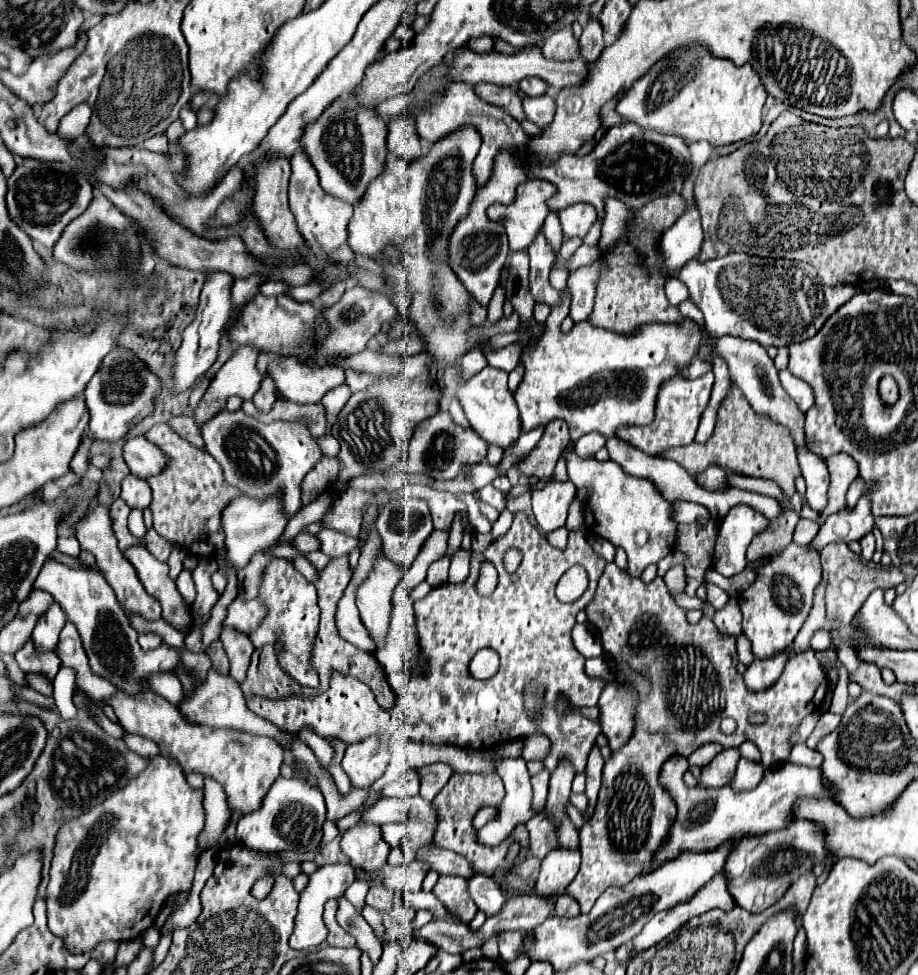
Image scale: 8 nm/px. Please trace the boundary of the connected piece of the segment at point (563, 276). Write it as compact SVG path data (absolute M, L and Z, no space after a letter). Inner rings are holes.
M557 259L557 267L551 271L549 275L549 283L551 287L555 287L557 291L563 291L565 289L565 281L567 281L567 275L569 275L569 269L563 269L559 259Z

